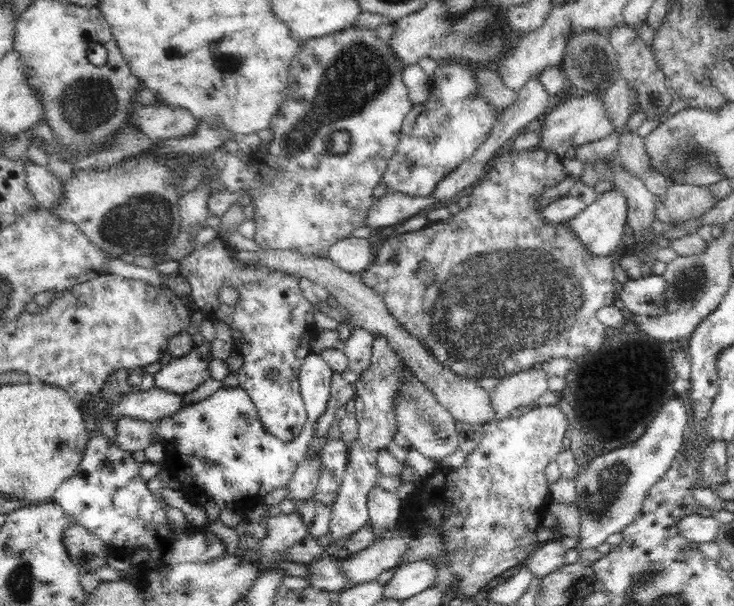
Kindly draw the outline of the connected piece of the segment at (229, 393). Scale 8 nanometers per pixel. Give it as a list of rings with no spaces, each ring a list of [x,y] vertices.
[[[311,351],[303,360],[302,368],[300,368],[299,391],[304,401],[307,420],[300,434],[294,440],[280,440],[264,430],[264,425],[258,417],[258,409],[250,399],[248,392],[240,387],[234,387],[218,389],[208,398],[182,407],[178,412],[160,419],[156,424],[120,417],[114,423],[116,442],[122,450],[133,453],[136,450],[143,450],[144,446],[150,442],[150,436],[156,434],[165,449],[165,470],[175,477],[184,489],[203,502],[207,507],[208,522],[211,522],[217,514],[225,509],[240,510],[248,498],[263,499],[268,492],[289,484],[298,463],[306,457],[308,442],[314,436],[316,420],[328,408],[332,380],[335,375],[335,371],[327,364],[321,353]]]

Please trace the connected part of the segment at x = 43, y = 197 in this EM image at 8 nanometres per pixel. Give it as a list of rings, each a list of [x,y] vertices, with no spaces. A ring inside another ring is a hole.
[[[24,157],[26,182],[34,195],[35,202],[52,210],[58,202],[62,202],[62,181],[54,176],[46,166],[34,164]]]

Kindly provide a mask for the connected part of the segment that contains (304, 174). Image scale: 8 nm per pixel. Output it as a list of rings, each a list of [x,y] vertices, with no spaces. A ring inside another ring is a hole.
[[[348,27],[342,30],[342,32],[308,40],[290,64],[290,70],[288,70],[288,77],[290,77],[288,96],[286,96],[284,104],[280,104],[280,108],[272,116],[270,126],[268,126],[273,131],[272,140],[269,142],[262,141],[259,150],[246,163],[238,159],[235,154],[228,153],[223,148],[212,154],[212,161],[218,165],[218,168],[216,168],[218,172],[216,173],[218,173],[218,177],[220,177],[222,185],[224,185],[224,190],[229,192],[247,190],[244,194],[253,198],[252,205],[256,208],[254,212],[256,234],[254,234],[253,239],[262,249],[295,251],[308,257],[327,259],[328,252],[334,244],[351,237],[354,230],[365,226],[368,210],[370,210],[372,203],[375,201],[373,190],[378,182],[382,180],[388,162],[390,162],[394,152],[396,152],[405,116],[414,105],[408,98],[408,87],[404,86],[404,79],[402,79],[403,69],[402,63],[398,63],[396,55],[392,53],[389,42],[382,42],[372,28],[361,30],[359,27]]]

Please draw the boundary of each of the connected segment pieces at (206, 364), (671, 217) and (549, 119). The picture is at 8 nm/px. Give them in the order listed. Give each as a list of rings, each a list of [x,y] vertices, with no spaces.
[[[204,339],[188,354],[180,358],[172,358],[168,364],[155,374],[155,385],[160,389],[172,391],[178,395],[196,390],[210,377],[210,362],[212,360],[211,342]]]
[[[671,180],[664,196],[654,196],[654,220],[666,223],[696,220],[704,216],[717,200],[708,187]]]
[[[593,92],[571,93],[563,104],[561,102],[556,108],[548,110],[536,127],[541,134],[538,147],[558,155],[561,159],[570,146],[578,148],[612,133],[612,121],[606,112],[602,94]]]

